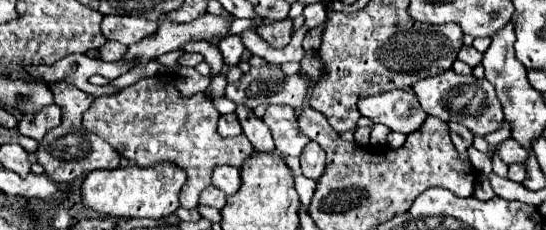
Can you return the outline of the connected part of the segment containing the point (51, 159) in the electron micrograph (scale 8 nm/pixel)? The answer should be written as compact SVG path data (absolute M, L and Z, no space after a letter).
M53 83L53 85L49 85L49 89L53 91L55 103L63 107L63 121L59 127L55 127L51 133L47 133L47 137L43 137L43 141L39 143L39 149L35 153L37 161L43 165L45 173L51 173L51 177L55 177L55 181L59 181L59 183L67 183L67 181L73 181L75 177L95 171L95 169L103 169L103 171L117 169L119 161L121 161L119 153L115 153L115 149L111 149L111 145L107 145L101 137L89 133L81 125L81 115L91 105L93 95L79 91L71 83Z

